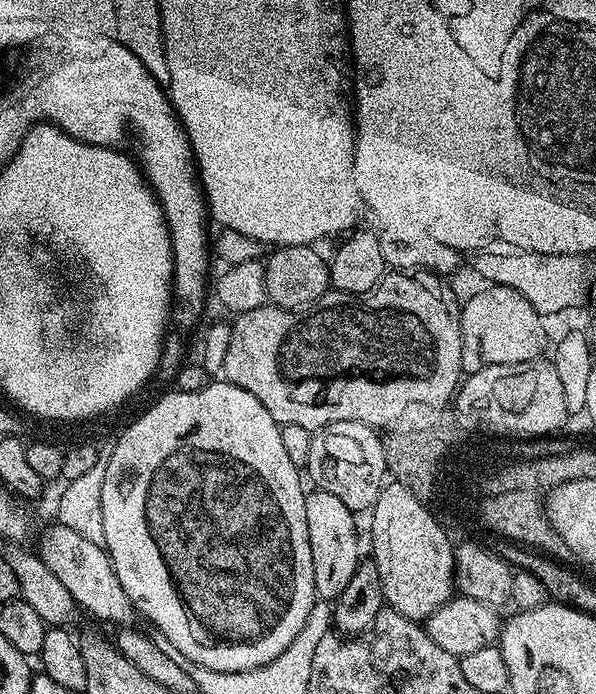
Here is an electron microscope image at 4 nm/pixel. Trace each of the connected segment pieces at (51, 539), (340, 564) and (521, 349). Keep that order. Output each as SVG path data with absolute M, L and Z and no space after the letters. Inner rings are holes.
M59 522L52 525L40 536L38 554L54 575L62 581L62 586L70 590L74 602L84 608L92 616L100 620L109 620L115 626L128 626L133 623L134 609L132 600L126 594L122 582L118 582L118 574L114 570L112 560L103 544L90 542L90 538L82 538L70 526Z
M312 490L304 497L306 502L306 530L310 534L310 558L314 562L314 586L321 600L335 601L346 590L346 582L354 578L354 570L362 559L360 544L356 541L356 520L349 508L334 498L334 494Z
M493 283L484 287L486 288L474 293L468 301L465 299L460 310L463 371L471 374L486 366L502 366L541 359L549 347L549 329L544 317L534 310L534 306L518 289Z

